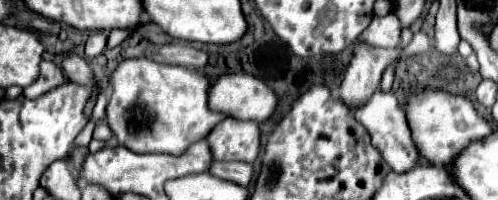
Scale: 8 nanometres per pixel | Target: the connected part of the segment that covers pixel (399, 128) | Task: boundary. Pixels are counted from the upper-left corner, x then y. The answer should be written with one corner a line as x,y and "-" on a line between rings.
377,91
361,109
357,109
355,119
369,131
373,147
381,153
385,163
395,173
407,173
409,169
413,169
421,163
421,153
417,153
417,145
413,145
413,137
411,137
411,129
409,129
405,111
399,107
393,93

